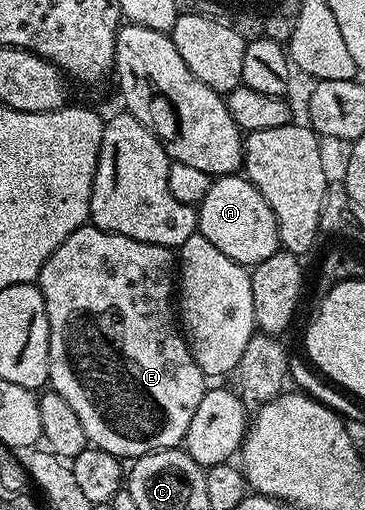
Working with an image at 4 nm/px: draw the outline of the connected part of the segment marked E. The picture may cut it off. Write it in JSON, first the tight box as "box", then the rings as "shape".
{"box":[37,223,208,459],"shape":[[[93,223],[80,226],[56,251],[51,255],[38,276],[37,286],[42,290],[42,298],[48,311],[48,327],[50,328],[50,380],[49,388],[53,392],[64,395],[65,401],[76,411],[80,423],[84,427],[87,442],[100,451],[108,451],[119,459],[133,459],[142,457],[152,451],[161,449],[177,449],[185,442],[188,423],[192,423],[192,415],[196,415],[196,407],[200,407],[200,399],[208,388],[207,378],[202,376],[200,367],[190,354],[190,347],[186,338],[180,332],[179,322],[176,320],[176,257],[165,245],[144,243],[136,239],[128,239],[128,235],[109,233],[97,229]]]}

